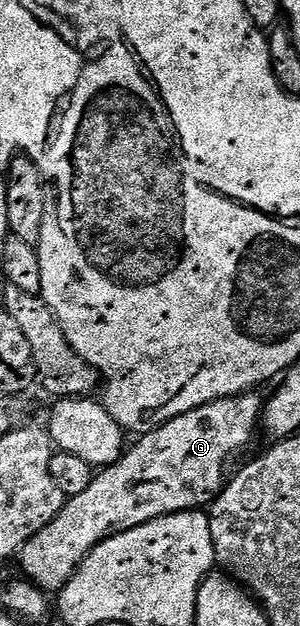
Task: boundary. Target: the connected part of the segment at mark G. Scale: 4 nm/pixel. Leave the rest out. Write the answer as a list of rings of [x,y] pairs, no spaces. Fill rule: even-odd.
[[[259,393],[231,395],[227,399],[201,405],[189,413],[181,413],[181,417],[173,417],[168,423],[162,423],[157,429],[136,438],[139,440],[135,447],[128,446],[112,467],[102,468],[85,493],[70,496],[63,504],[61,513],[57,513],[57,517],[53,517],[41,533],[25,544],[17,556],[17,562],[23,566],[22,574],[48,593],[62,592],[64,585],[83,564],[83,558],[108,535],[120,535],[122,531],[145,525],[162,515],[195,513],[214,503],[229,475],[227,462],[250,445],[255,431],[257,435],[264,406],[264,396],[259,396]]]

